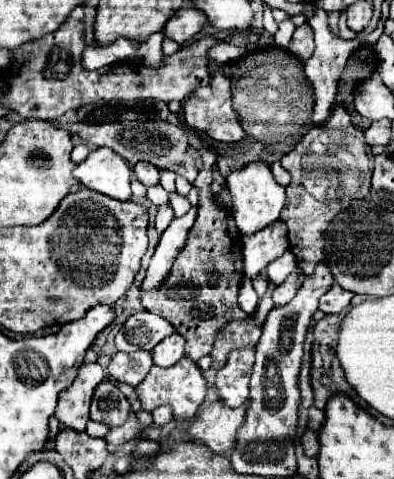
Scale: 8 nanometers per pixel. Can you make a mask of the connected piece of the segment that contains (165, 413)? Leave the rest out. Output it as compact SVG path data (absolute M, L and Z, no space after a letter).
M160 406L160 408L152 410L152 422L154 422L154 426L162 426L162 424L166 424L170 420L172 420L172 408L170 406Z

